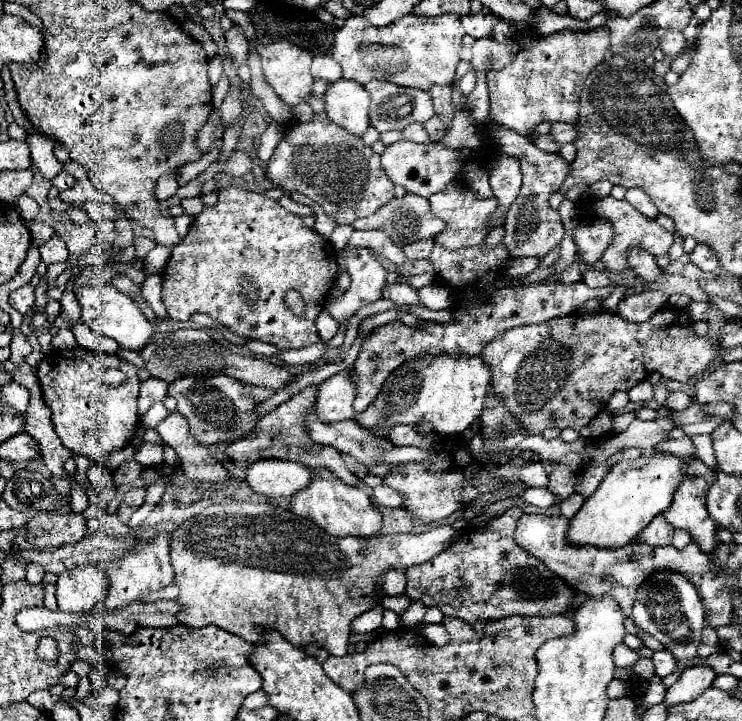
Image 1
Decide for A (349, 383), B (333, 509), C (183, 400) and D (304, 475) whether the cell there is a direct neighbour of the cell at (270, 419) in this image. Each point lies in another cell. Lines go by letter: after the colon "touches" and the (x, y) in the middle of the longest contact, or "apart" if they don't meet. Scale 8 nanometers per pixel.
A: touches (317, 394)
B: touches (337, 477)
C: touches (249, 435)
D: touches (281, 459)

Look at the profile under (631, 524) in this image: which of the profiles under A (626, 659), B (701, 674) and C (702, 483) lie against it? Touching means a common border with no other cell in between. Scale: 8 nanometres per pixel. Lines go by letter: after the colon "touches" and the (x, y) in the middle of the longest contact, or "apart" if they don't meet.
A: apart
B: apart
C: touches (678, 486)

